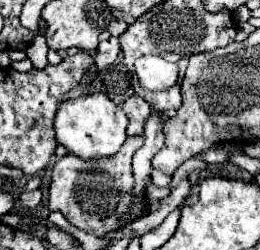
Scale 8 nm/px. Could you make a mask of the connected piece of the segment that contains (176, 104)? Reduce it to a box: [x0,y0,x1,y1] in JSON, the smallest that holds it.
[133,80,183,112]

